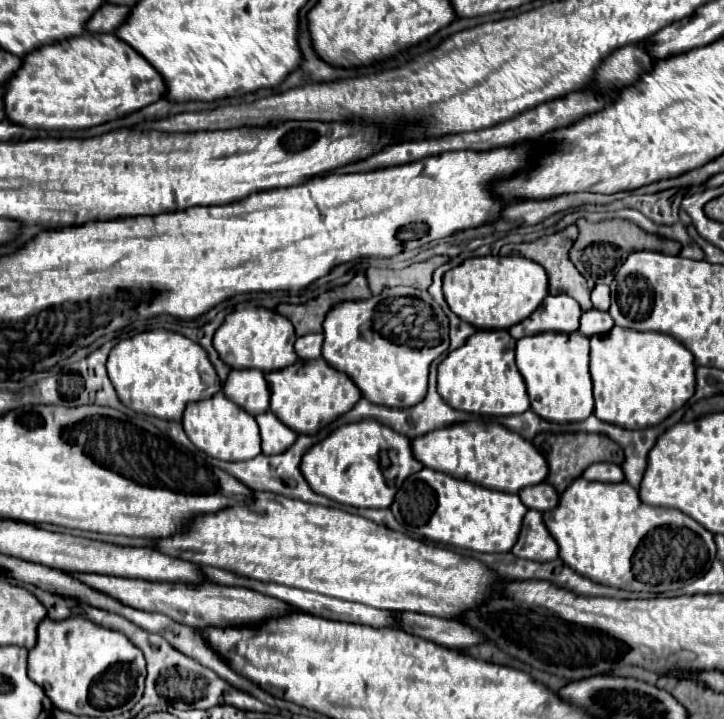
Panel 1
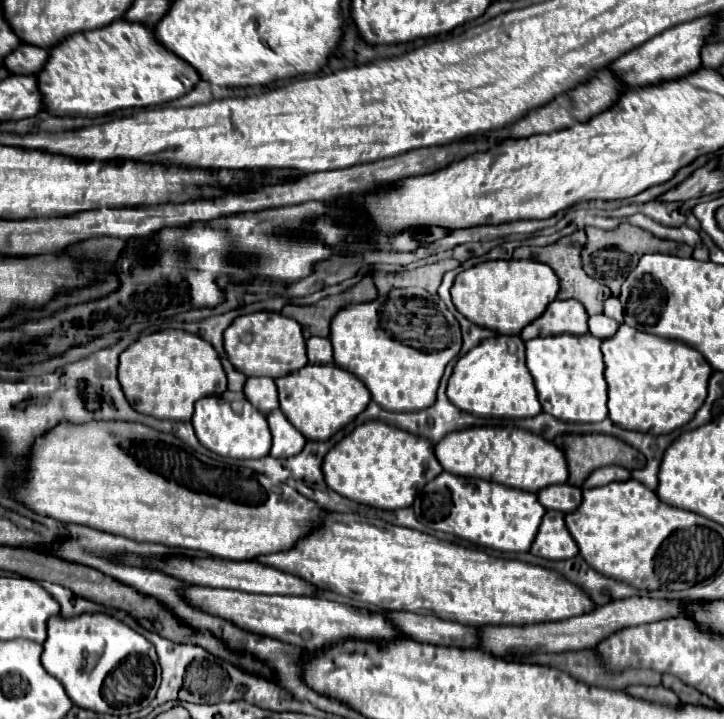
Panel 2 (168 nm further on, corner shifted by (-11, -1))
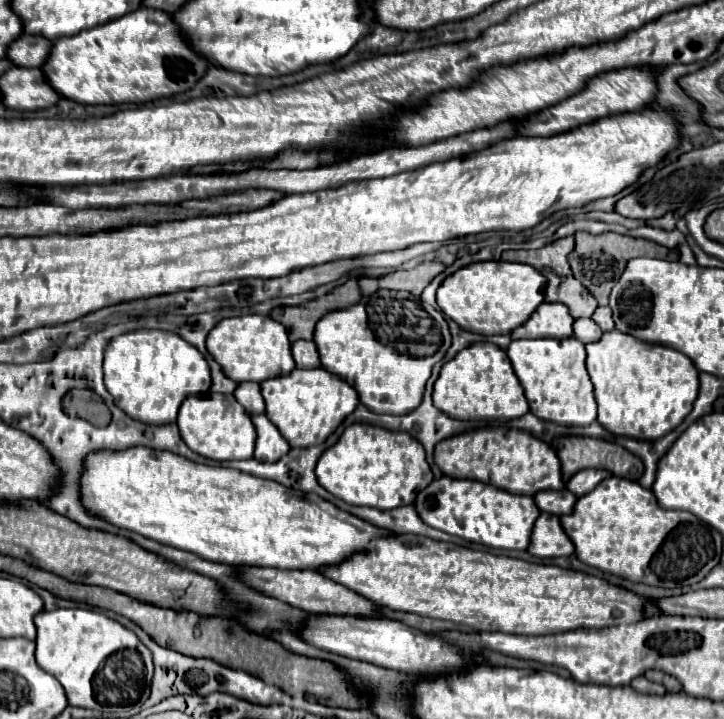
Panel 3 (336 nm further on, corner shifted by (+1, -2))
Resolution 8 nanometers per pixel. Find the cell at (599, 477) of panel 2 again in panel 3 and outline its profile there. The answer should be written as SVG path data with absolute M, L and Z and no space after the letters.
M582 469L580 473L576 473L568 483L566 487L576 493L576 497L582 497L584 493L590 493L600 481L604 481L606 477L610 477L608 471L604 469Z

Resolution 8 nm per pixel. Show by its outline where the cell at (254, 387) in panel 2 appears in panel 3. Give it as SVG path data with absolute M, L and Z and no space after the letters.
M240 383L240 385L236 387L234 397L240 401L240 405L242 405L250 415L264 413L264 399L262 399L260 385L258 385L258 383Z

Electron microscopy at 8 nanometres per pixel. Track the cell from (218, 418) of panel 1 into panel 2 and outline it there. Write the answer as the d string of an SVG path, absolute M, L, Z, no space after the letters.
M226 390L220 396L206 396L196 402L196 410L192 416L192 426L198 442L210 452L226 458L264 458L270 448L270 432L266 416L256 412L252 404L248 404L242 392Z

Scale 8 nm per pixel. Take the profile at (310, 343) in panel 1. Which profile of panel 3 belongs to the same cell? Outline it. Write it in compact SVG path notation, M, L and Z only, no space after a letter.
M296 341L292 343L292 355L296 361L296 367L300 369L310 369L320 365L320 357L316 351L316 345L312 341Z

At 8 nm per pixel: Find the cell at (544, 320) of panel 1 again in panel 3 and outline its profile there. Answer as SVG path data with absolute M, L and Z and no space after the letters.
M542 303L532 317L516 327L512 339L530 339L530 337L572 337L572 315L564 303Z

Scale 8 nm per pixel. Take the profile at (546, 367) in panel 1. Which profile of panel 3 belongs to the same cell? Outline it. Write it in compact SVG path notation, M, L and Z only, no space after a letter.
M576 337L568 339L528 339L512 341L508 347L512 367L524 387L524 395L530 405L530 413L544 421L560 425L590 425L596 421L594 387L586 373L584 343Z

